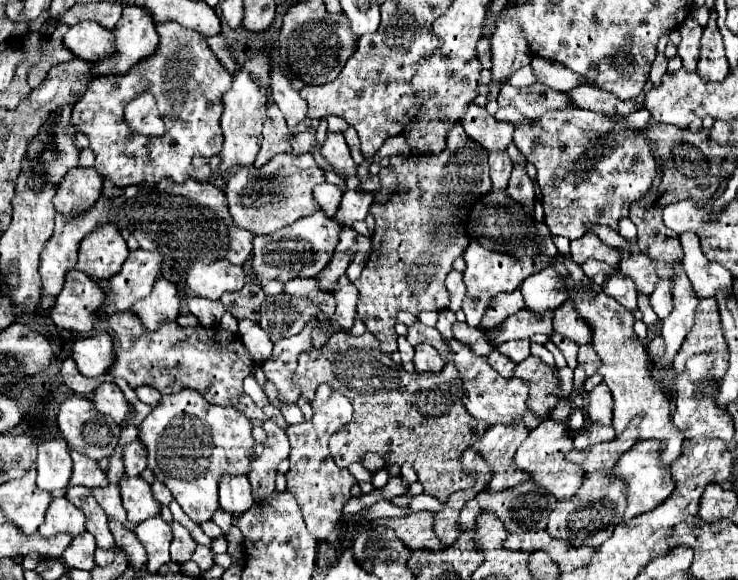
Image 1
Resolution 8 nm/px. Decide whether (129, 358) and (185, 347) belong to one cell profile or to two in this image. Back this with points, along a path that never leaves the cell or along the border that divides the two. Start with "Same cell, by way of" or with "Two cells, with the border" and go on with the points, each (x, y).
Same cell, by way of (157, 354)

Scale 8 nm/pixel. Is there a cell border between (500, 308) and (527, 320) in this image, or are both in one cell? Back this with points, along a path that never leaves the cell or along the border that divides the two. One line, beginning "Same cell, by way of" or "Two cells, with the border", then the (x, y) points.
Two cells, with the border (480, 324), (488, 328), (497, 326), (501, 321), (509, 318), (509, 315), (514, 315), (517, 311), (524, 308)

